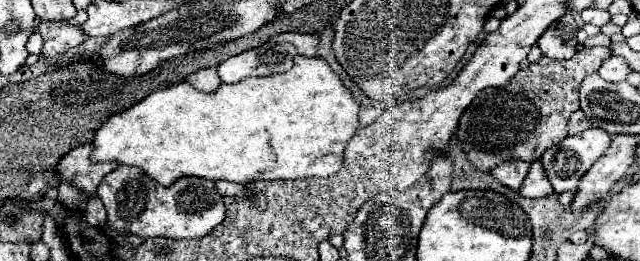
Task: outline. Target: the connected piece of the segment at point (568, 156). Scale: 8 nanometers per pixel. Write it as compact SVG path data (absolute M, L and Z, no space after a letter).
M589 128L589 130L581 132L581 134L567 136L559 146L549 148L541 156L541 160L543 160L547 176L551 178L551 184L555 188L555 192L561 194L561 192L567 192L567 190L575 190L577 182L583 178L583 172L587 172L603 156L603 152L609 146L611 146L611 136L603 128Z

